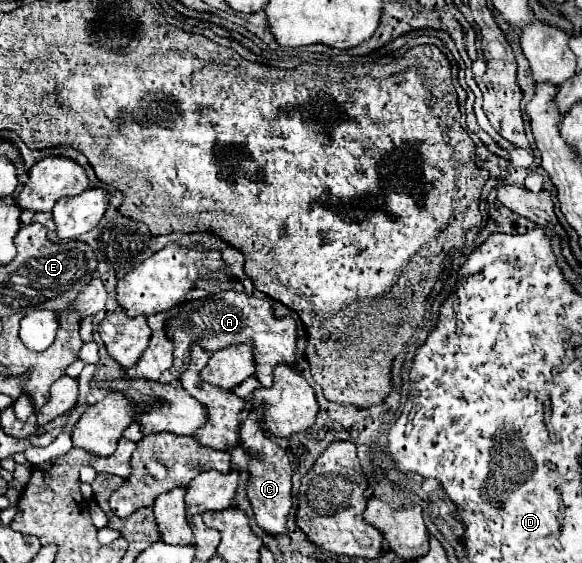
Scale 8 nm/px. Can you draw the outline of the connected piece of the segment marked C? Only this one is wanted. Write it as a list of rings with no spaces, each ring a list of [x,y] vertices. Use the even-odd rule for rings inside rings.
[[[252,410],[248,420],[242,424],[242,448],[248,456],[248,486],[246,486],[246,496],[252,504],[252,514],[256,518],[256,524],[270,534],[282,534],[286,532],[286,518],[292,510],[292,468],[288,462],[286,452],[276,446],[270,438],[264,436],[262,428],[262,410]]]

